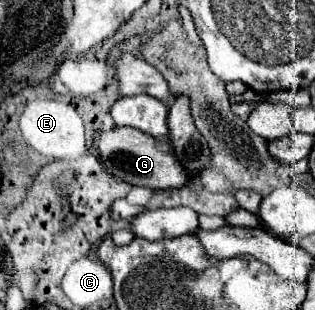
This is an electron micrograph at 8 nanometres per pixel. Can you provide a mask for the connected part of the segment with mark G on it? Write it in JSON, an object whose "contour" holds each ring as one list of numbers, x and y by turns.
{"contour":[[116,127,112,131,100,133,98,151,106,169,130,185,142,185,154,191,156,189,166,191,166,189,180,189,188,181,188,173,176,159,168,139,156,139,134,127]]}

